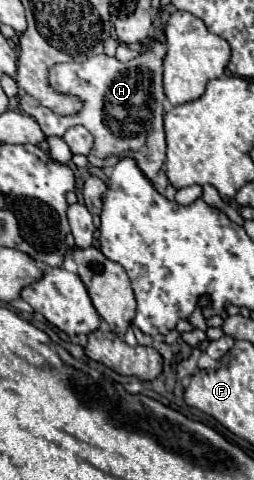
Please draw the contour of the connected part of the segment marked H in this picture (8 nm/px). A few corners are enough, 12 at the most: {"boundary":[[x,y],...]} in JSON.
{"boundary":[[164,57],[56,63],[50,87],[82,109],[56,115],[24,93],[44,135],[82,125],[94,167],[132,157],[154,181],[166,159]]}

